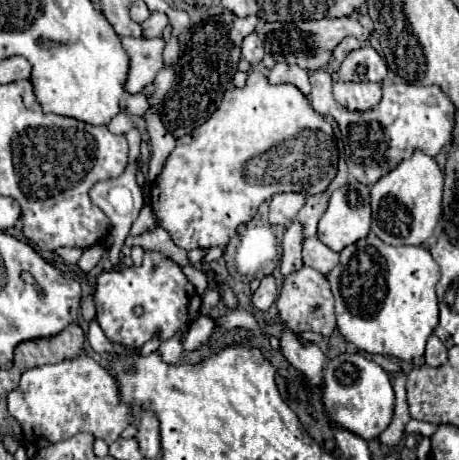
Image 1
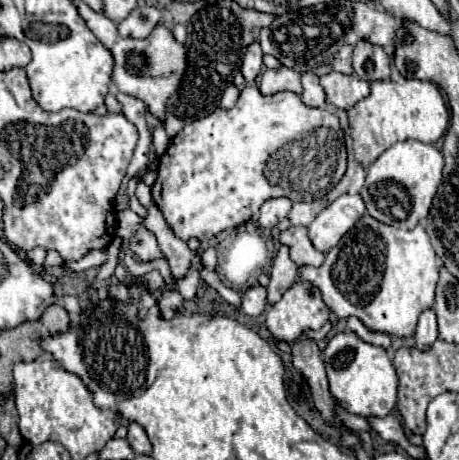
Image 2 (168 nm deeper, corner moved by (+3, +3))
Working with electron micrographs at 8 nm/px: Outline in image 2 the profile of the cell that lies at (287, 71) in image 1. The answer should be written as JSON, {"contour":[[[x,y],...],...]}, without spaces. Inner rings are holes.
{"contour":[[[280,66],[276,70],[266,70],[260,76],[260,92],[262,94],[274,94],[280,90],[290,90],[296,94],[302,94],[302,82],[300,74],[292,68]]]}

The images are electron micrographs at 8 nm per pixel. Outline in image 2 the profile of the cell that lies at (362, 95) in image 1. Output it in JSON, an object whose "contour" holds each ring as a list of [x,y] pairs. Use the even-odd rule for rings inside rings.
{"contour":[[[330,72],[320,78],[320,84],[326,92],[326,100],[334,104],[336,108],[348,108],[354,106],[356,102],[364,100],[370,94],[370,82],[358,78],[358,76],[348,76],[340,72]]]}

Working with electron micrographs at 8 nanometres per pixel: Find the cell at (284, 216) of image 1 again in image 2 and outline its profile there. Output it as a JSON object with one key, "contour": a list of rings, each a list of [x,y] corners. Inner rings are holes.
{"contour":[[[270,198],[262,204],[260,208],[260,216],[258,216],[258,224],[262,228],[272,228],[276,226],[280,220],[284,220],[288,216],[288,212],[292,210],[292,200],[290,198]]]}

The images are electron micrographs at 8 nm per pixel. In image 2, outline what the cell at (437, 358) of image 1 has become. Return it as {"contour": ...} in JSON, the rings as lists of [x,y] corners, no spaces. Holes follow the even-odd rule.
{"contour":[[[426,310],[422,312],[420,320],[418,320],[418,326],[416,326],[416,334],[414,334],[414,340],[416,340],[416,348],[418,350],[428,350],[436,340],[438,340],[438,326],[436,326],[436,314],[432,310]]]}

